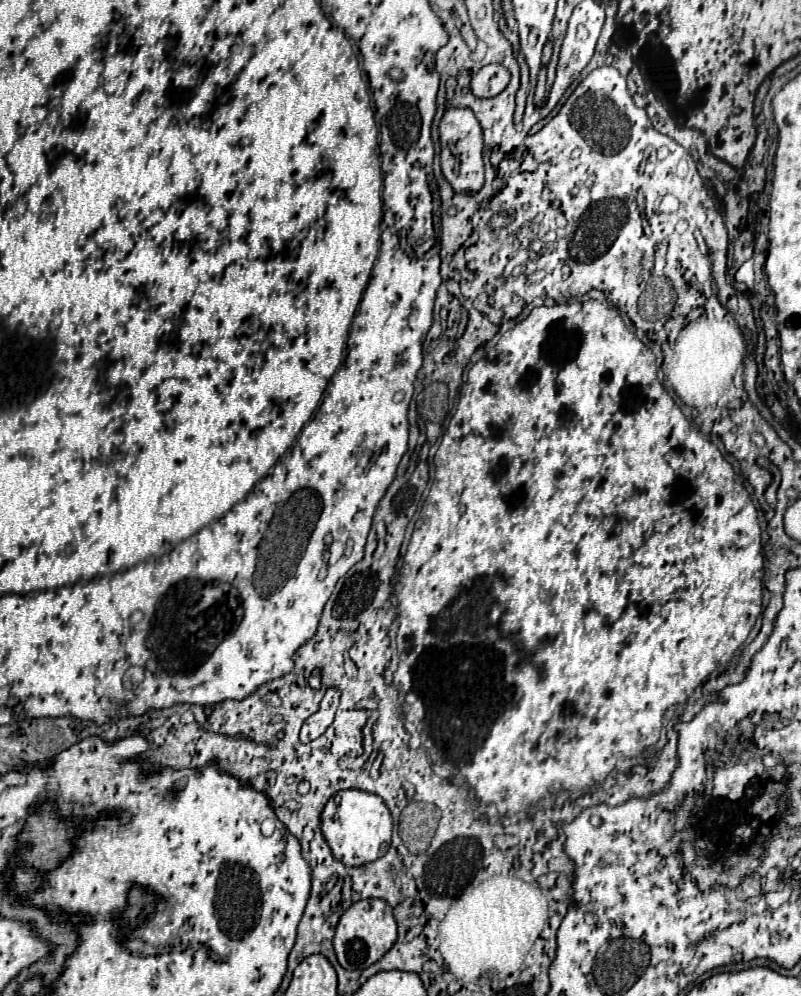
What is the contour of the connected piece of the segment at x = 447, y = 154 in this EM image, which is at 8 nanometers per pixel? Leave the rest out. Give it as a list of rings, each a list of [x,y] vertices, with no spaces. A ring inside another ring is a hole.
[[[446,110],[440,122],[440,160],[442,160],[442,174],[460,194],[478,194],[484,186],[484,162],[482,162],[482,128],[476,116],[470,110]]]

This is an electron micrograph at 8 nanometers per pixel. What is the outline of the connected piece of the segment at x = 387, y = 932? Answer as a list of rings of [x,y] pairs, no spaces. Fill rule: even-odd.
[[[360,900],[354,902],[348,912],[338,922],[336,936],[334,936],[334,950],[338,956],[338,962],[346,970],[364,970],[378,962],[396,942],[398,926],[392,914],[392,906],[384,900]]]

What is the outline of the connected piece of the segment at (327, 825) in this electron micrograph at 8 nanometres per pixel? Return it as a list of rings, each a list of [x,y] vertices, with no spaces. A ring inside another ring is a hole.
[[[344,790],[332,796],[324,806],[322,832],[334,858],[344,866],[356,868],[374,862],[388,852],[392,840],[392,814],[380,796],[362,790]]]

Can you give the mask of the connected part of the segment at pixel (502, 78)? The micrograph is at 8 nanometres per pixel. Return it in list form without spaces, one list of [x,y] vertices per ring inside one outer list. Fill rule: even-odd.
[[[488,64],[472,76],[472,94],[480,98],[498,96],[510,82],[510,72],[502,64]]]

